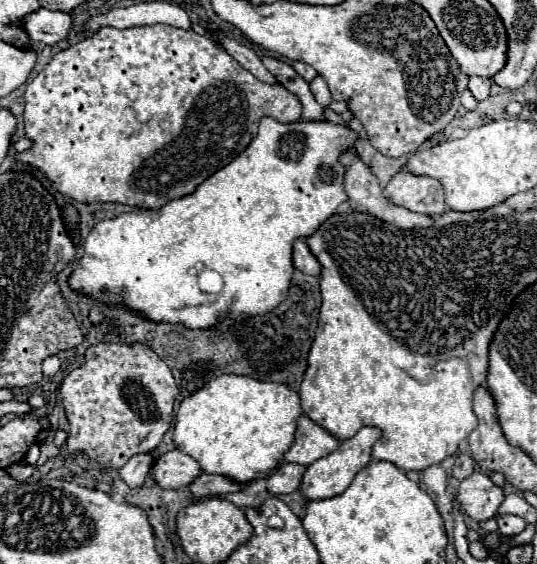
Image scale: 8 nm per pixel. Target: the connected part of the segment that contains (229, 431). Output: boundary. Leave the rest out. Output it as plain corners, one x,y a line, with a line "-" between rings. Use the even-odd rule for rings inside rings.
221,374
181,402
173,442
177,450
195,458
207,474
223,474
237,482
261,480
283,462
283,454
295,440
301,414
299,394
289,386

